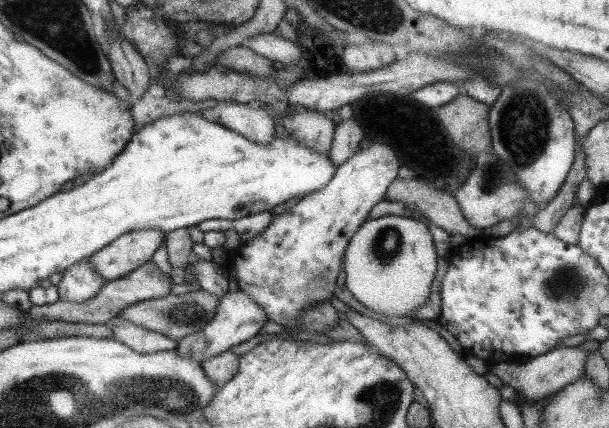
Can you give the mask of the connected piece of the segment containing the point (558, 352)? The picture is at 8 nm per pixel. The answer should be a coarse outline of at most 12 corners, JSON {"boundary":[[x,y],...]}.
{"boundary":[[555,348],[489,371],[521,395],[549,399],[586,373],[592,353]]}

